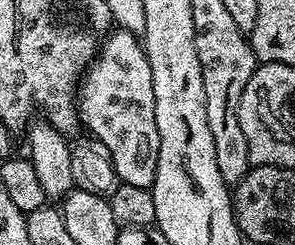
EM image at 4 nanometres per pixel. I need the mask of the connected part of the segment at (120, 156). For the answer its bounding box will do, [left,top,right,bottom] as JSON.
[79,29,159,188]

